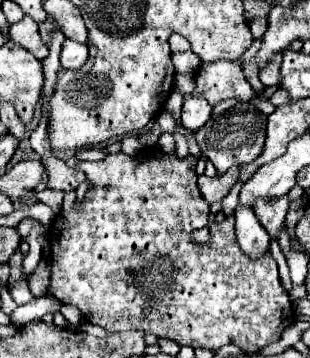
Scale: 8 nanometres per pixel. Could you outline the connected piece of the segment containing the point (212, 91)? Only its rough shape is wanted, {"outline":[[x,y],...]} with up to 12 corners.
{"outline":[[235,60],[201,62],[193,96],[211,106],[253,100]]}

